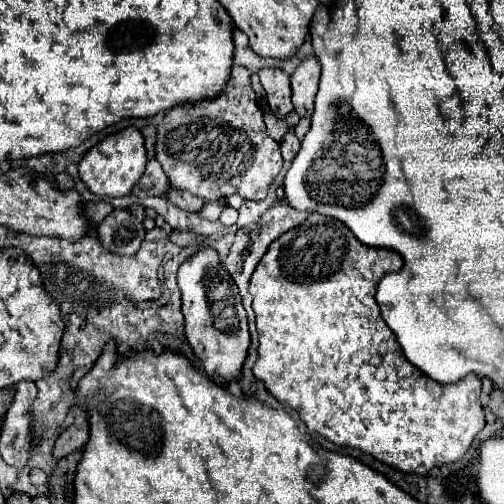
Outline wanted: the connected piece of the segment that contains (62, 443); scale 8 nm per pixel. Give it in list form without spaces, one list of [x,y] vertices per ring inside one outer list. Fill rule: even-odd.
[[[83,410],[75,418],[75,422],[67,430],[63,430],[61,436],[57,438],[57,442],[53,446],[53,452],[51,452],[53,458],[59,460],[59,458],[63,458],[63,456],[67,456],[71,452],[81,450],[85,446],[87,438],[89,438],[89,420],[87,420],[87,414]]]

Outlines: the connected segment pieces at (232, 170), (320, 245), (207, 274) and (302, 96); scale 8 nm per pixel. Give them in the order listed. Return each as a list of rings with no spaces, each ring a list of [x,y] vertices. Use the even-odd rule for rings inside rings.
[[[233,66],[225,88],[215,98],[203,98],[195,104],[179,104],[163,114],[157,128],[155,150],[157,160],[161,162],[173,188],[189,190],[205,202],[229,198],[231,194],[239,194],[245,200],[263,200],[267,196],[271,182],[283,168],[283,156],[279,142],[273,140],[265,130],[263,112],[257,106],[249,76],[251,72],[247,68]]]
[[[313,212],[307,222],[287,230],[283,236],[279,236],[267,250],[267,254],[261,258],[259,266],[255,268],[253,276],[251,276],[251,284],[249,284],[249,292],[253,296],[253,312],[257,318],[257,334],[259,334],[259,358],[253,366],[253,374],[265,382],[267,390],[281,402],[287,402],[293,410],[299,412],[301,420],[305,422],[305,426],[309,428],[309,432],[317,432],[323,438],[331,440],[337,446],[351,446],[351,448],[359,448],[361,452],[377,458],[379,462],[385,462],[401,472],[413,472],[413,474],[421,474],[425,476],[431,468],[435,466],[443,466],[447,462],[455,462],[461,460],[463,454],[469,450],[473,438],[481,432],[481,428],[485,426],[485,416],[483,416],[483,406],[481,406],[481,380],[475,374],[469,374],[465,378],[461,378],[455,384],[439,384],[435,380],[431,380],[429,376],[425,376],[421,370],[417,370],[417,366],[411,366],[411,362],[405,358],[395,334],[389,330],[389,326],[385,324],[385,320],[381,318],[381,310],[375,302],[375,292],[377,292],[377,282],[383,274],[387,272],[395,272],[403,268],[403,258],[399,252],[395,250],[387,250],[387,248],[371,248],[361,244],[353,232],[339,220],[323,216],[319,212]]]
[[[205,246],[199,254],[193,254],[179,266],[177,284],[181,290],[183,316],[185,316],[185,338],[191,344],[197,358],[201,358],[205,374],[219,374],[221,382],[231,382],[239,378],[241,366],[249,348],[249,328],[247,314],[241,304],[239,288],[235,286],[231,274],[221,264],[215,248]]]
[[[307,56],[291,74],[293,106],[299,116],[309,118],[313,114],[313,98],[317,94],[317,84],[321,76],[321,64],[315,56]]]

